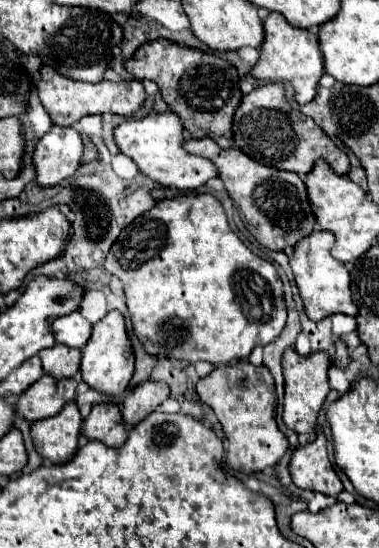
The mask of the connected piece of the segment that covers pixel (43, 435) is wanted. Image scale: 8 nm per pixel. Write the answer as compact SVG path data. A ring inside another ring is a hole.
M67 403L57 415L31 423L31 437L37 453L53 465L67 463L77 451L81 415L75 403Z

